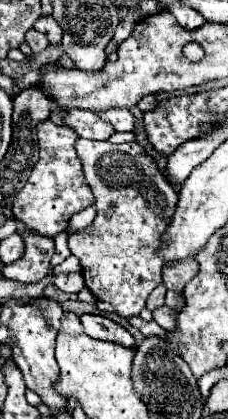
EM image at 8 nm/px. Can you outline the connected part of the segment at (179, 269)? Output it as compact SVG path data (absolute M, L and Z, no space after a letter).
M185 259L181 263L163 267L163 285L173 291L183 291L185 285L199 273L199 265L193 259Z

